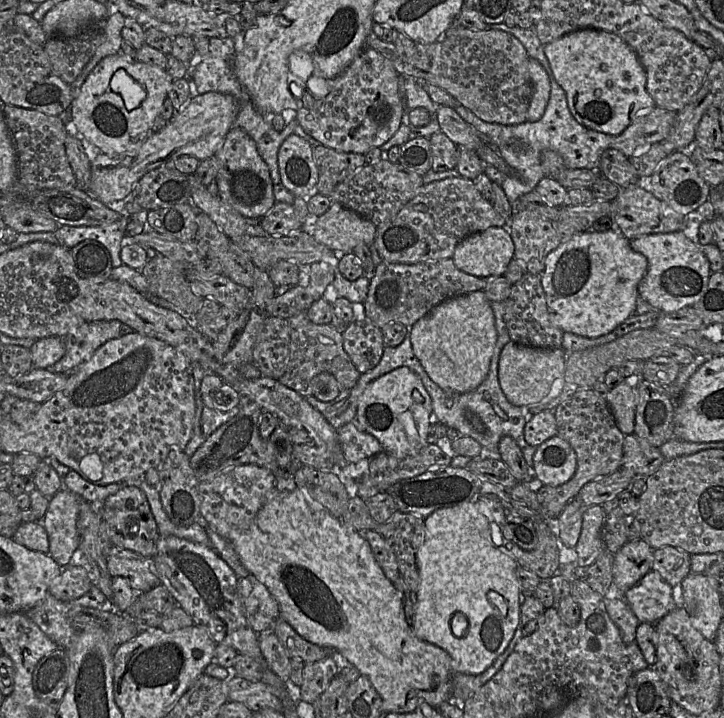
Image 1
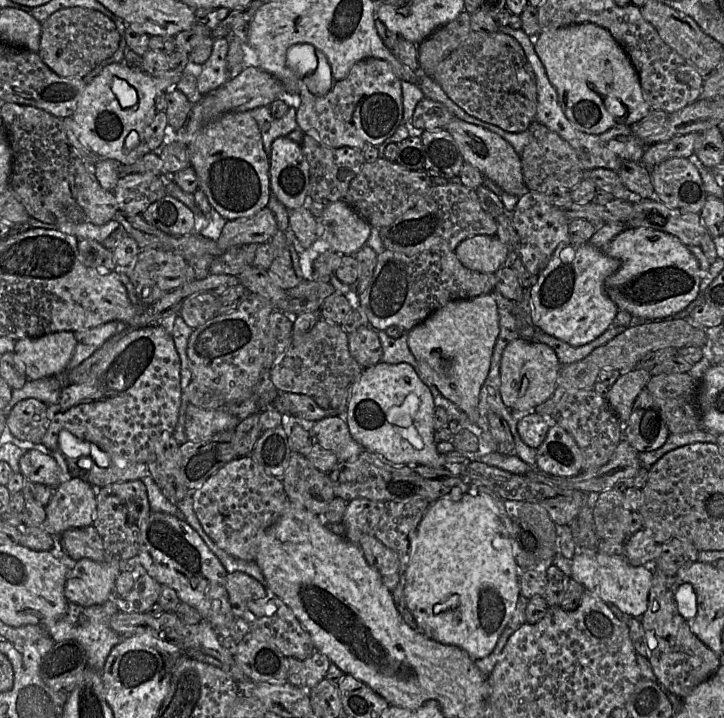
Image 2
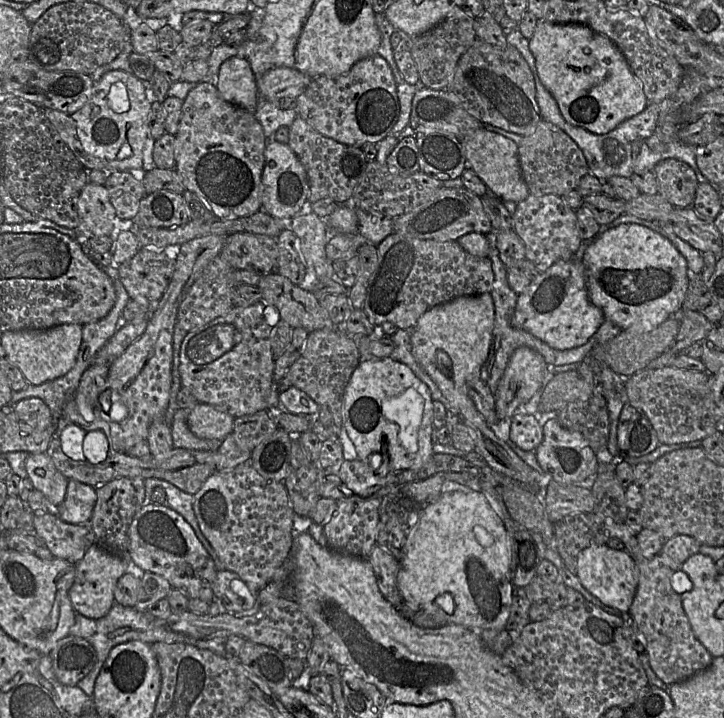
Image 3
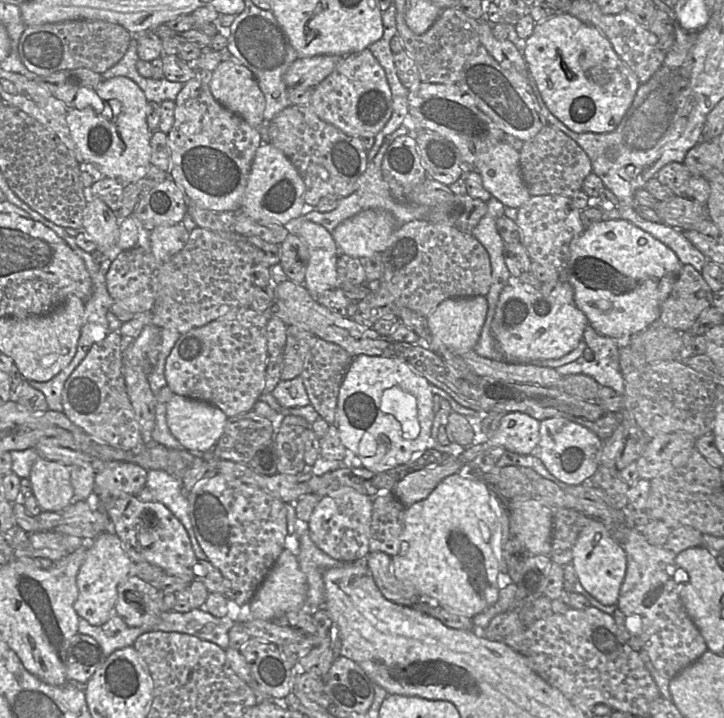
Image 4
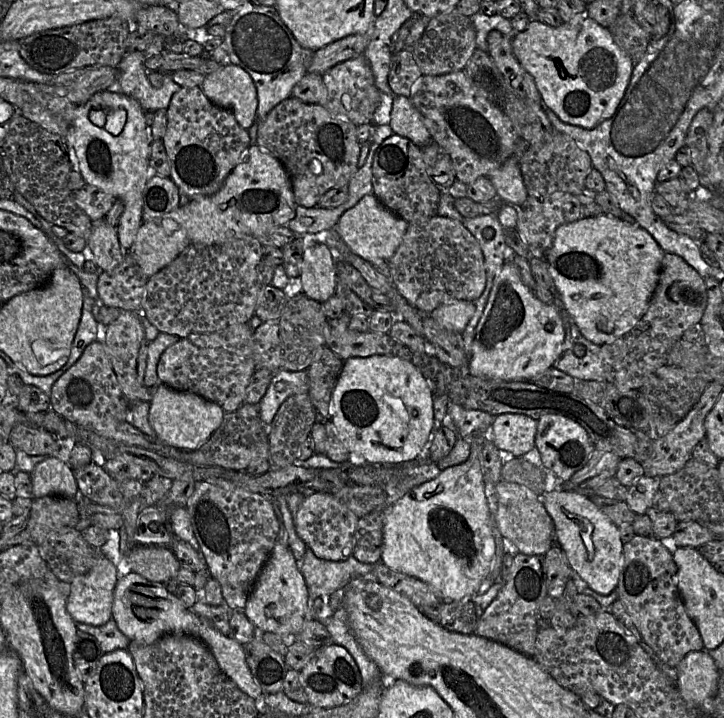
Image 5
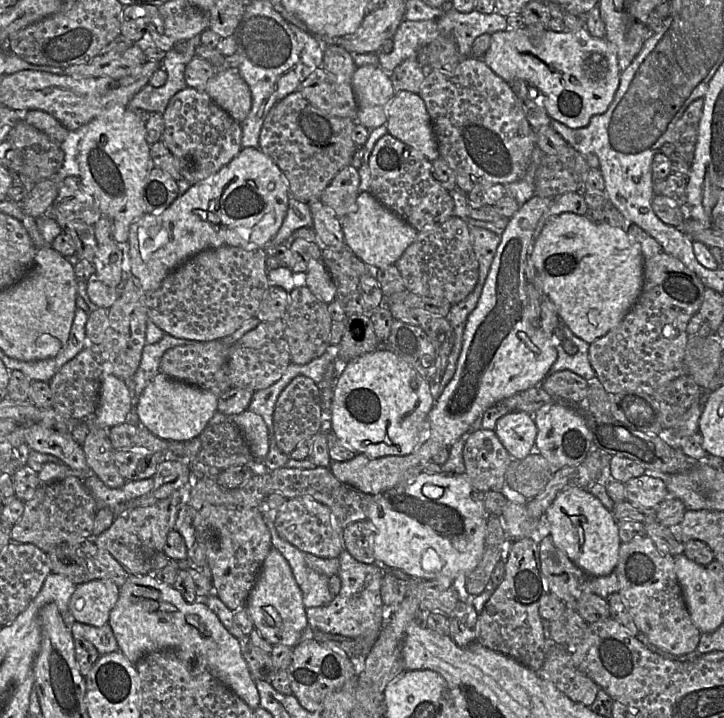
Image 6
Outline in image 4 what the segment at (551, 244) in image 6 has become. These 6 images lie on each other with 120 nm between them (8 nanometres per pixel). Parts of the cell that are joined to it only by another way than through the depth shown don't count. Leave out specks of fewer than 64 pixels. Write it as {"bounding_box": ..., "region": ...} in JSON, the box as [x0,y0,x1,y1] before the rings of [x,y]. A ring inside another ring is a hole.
{"bounding_box":[565,218,683,340],"region":[[[618,218],[596,222],[572,240],[569,248],[569,258],[565,266],[565,275],[573,287],[575,304],[587,317],[588,324],[603,336],[615,338],[618,340],[626,340],[631,335],[644,331],[658,319],[661,312],[661,306],[670,295],[682,266],[683,265],[675,252],[668,246],[663,244],[651,234],[640,229],[632,222]]]}

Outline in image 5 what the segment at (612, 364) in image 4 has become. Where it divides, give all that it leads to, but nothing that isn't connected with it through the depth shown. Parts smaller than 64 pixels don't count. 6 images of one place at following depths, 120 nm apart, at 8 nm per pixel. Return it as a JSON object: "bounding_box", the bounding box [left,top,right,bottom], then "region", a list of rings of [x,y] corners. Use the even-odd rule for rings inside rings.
{"bounding_box":[554,320,606,383],"region":[[[571,320],[570,331],[573,342],[584,345],[586,353],[579,358],[572,350],[566,350],[563,347],[563,353],[554,367],[576,380],[592,380],[605,383],[606,376],[601,361],[601,346],[587,340],[573,320]]]}

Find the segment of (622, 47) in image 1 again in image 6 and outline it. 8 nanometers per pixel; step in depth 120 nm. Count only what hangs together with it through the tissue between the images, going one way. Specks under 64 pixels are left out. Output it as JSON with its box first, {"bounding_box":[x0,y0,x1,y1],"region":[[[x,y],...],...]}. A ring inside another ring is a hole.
{"bounding_box":[483,27,622,129],"region":[[[527,27],[498,31],[491,34],[491,44],[483,61],[506,82],[525,81],[535,88],[549,116],[572,129],[586,127],[593,116],[608,110],[619,87],[622,72],[616,47],[605,38],[591,36],[586,27],[564,33],[545,30],[541,35],[531,35]]]}

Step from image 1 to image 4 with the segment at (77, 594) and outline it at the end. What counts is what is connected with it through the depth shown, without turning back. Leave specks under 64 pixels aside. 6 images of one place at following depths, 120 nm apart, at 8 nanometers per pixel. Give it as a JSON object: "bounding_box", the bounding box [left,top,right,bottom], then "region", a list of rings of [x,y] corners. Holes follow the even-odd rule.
{"bounding_box":[74,531,133,626],"region":[[[105,531],[94,540],[86,542],[89,542],[89,546],[76,578],[78,597],[74,603],[74,610],[89,624],[101,626],[114,613],[118,586],[132,574],[133,561],[113,531]]]}

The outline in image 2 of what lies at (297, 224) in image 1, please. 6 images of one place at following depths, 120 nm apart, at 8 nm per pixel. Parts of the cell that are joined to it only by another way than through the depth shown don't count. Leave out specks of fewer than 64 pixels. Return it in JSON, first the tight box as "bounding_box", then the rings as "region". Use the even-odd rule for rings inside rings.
{"bounding_box":[216,207,277,251],"region":[[[265,207],[253,216],[227,220],[216,241],[226,251],[245,244],[268,242],[277,231],[273,212]]]}

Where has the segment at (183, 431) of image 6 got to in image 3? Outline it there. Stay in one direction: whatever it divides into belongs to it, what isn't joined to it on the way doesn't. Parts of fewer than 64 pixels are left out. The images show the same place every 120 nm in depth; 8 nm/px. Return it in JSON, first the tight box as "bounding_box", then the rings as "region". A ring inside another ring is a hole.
{"bounding_box":[187,403,233,440],"region":[[[198,403],[190,410],[187,423],[198,438],[223,440],[232,431],[233,420],[233,416],[210,404]]]}

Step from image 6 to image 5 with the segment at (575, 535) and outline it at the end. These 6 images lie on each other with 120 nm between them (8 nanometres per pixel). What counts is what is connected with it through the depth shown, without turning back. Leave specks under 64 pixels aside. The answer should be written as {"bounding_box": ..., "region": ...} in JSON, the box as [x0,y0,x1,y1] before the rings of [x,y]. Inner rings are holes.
{"bounding_box":[540,489,623,595],"region":[[[556,489],[540,498],[553,521],[554,543],[562,549],[574,572],[599,594],[608,595],[615,590],[623,566],[618,526],[588,497],[572,490]]]}

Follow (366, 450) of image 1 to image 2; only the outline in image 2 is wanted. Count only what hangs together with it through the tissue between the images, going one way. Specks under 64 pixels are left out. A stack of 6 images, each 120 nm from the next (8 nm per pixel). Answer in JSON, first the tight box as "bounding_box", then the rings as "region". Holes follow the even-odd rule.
{"bounding_box":[308,414,364,463],"region":[[[332,414],[308,425],[318,443],[335,453],[338,463],[355,460],[364,451],[352,438],[343,416]]]}

